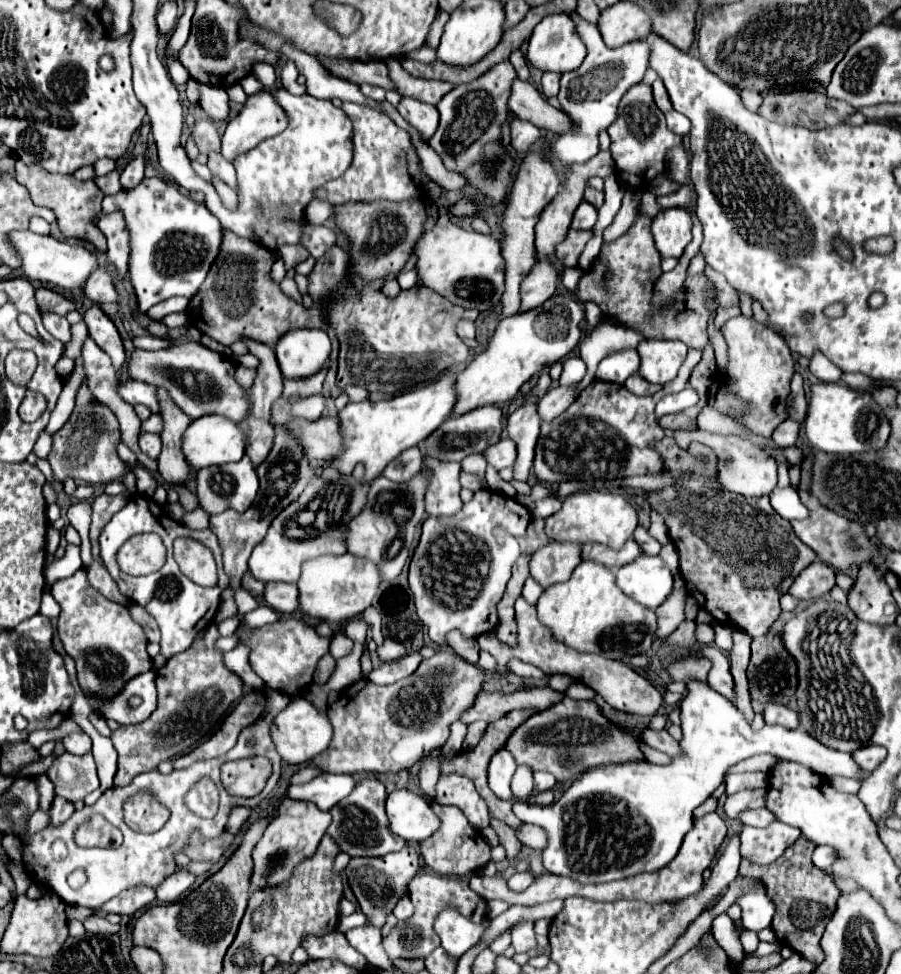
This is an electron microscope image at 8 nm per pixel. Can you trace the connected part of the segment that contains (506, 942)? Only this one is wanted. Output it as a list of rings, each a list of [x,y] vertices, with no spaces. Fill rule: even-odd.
[[[510,931],[504,932],[501,937],[494,940],[490,945],[490,949],[495,952],[496,955],[501,955],[511,944],[511,933]]]

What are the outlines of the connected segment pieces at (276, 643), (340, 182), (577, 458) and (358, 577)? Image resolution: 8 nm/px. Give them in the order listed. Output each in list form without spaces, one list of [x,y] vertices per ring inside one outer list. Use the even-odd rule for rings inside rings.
[[[285,618],[263,628],[251,630],[243,642],[251,646],[251,668],[265,682],[265,686],[287,696],[299,696],[305,694],[307,686],[311,686],[315,666],[319,658],[329,652],[331,638],[319,636],[311,626],[297,618]]]
[[[343,102],[341,108],[353,122],[353,162],[343,176],[327,184],[325,188],[327,192],[319,190],[319,198],[331,204],[371,202],[377,198],[391,200],[391,202],[425,198],[423,184],[427,182],[427,176],[421,172],[417,154],[409,142],[409,134],[403,128],[399,128],[387,114],[371,106]]]
[[[689,350],[677,378],[665,384],[659,392],[647,398],[639,398],[623,386],[611,386],[611,382],[591,382],[579,398],[559,416],[555,422],[541,424],[539,446],[535,448],[535,474],[545,482],[613,482],[619,478],[661,474],[663,458],[653,448],[653,442],[665,438],[655,418],[657,402],[667,394],[680,392],[688,386],[692,369],[699,364],[703,350]]]
[[[353,554],[321,556],[303,564],[299,586],[299,608],[319,620],[345,622],[371,606],[381,584],[381,570],[367,558]]]

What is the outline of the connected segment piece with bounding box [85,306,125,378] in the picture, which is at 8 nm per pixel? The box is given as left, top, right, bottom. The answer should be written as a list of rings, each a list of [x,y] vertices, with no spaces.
[[[91,306],[85,312],[85,322],[89,328],[89,336],[95,340],[95,344],[105,354],[109,354],[111,364],[119,378],[123,372],[123,366],[125,366],[125,350],[123,350],[123,342],[121,342],[121,336],[117,332],[115,324],[101,312],[99,306]]]

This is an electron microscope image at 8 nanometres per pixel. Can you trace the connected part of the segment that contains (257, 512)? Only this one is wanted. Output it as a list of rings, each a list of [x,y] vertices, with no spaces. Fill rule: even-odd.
[[[279,428],[277,434],[275,434],[275,444],[273,444],[269,456],[257,466],[257,476],[259,476],[261,486],[259,486],[259,494],[257,494],[253,506],[243,514],[235,512],[235,510],[225,510],[221,514],[213,514],[211,524],[209,524],[209,528],[219,538],[219,544],[223,548],[225,572],[227,572],[229,578],[233,578],[231,588],[235,590],[235,602],[237,602],[237,608],[239,608],[239,616],[243,616],[243,614],[247,614],[247,612],[251,612],[253,608],[259,606],[255,596],[247,594],[247,590],[243,590],[239,586],[239,578],[247,570],[247,560],[249,560],[249,554],[251,554],[253,546],[265,538],[265,532],[267,532],[269,524],[273,522],[273,518],[283,508],[287,508],[295,498],[299,498],[299,494],[305,490],[307,482],[315,476],[315,466],[303,454],[301,442],[289,430]]]

